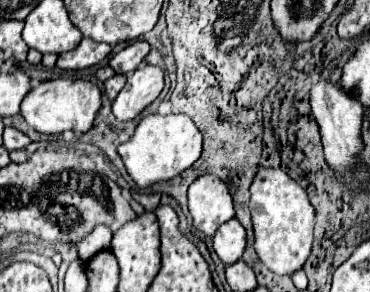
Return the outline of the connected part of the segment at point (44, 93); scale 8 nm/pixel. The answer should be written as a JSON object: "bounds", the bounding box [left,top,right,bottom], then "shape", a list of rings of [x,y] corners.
{"bounds":[22,78,100,134],"shape":[[[56,78],[42,82],[38,88],[34,88],[22,102],[22,116],[26,122],[42,134],[62,134],[66,130],[72,132],[88,132],[94,128],[94,118],[100,110],[100,90],[96,84],[88,80],[68,80],[68,78]]]}

